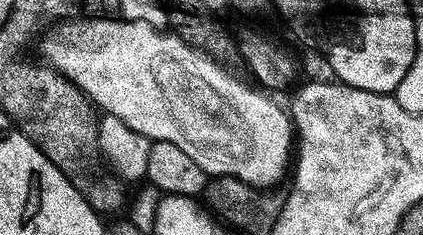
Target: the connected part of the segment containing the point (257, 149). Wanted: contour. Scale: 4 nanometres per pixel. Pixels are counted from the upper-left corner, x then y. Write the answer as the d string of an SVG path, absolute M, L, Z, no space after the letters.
M89 18L82 19L81 24L77 22L65 22L59 26L53 27L39 41L40 48L44 51L47 67L57 71L61 76L65 76L71 84L76 84L84 93L88 95L89 100L101 113L118 118L130 126L138 134L145 136L147 140L158 143L173 143L183 153L188 154L202 168L209 178L219 178L221 176L234 176L242 183L251 186L253 189L272 188L275 184L280 184L284 180L284 175L289 175L290 165L294 160L294 125L292 117L287 111L284 112L271 100L273 98L267 91L259 87L247 84L244 80L239 80L225 65L214 57L208 56L198 49L187 45L182 39L173 35L171 31L161 30L150 26L146 22L134 22L123 18L109 20L94 20Z

